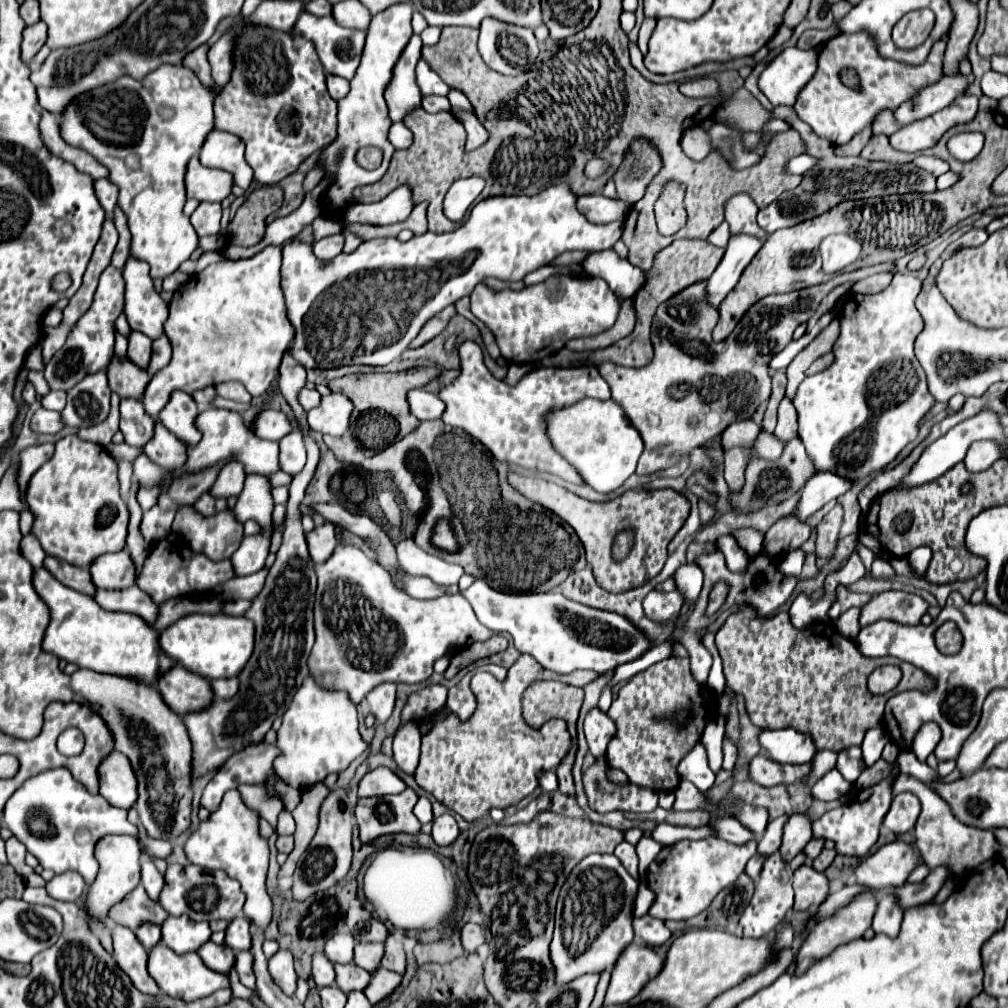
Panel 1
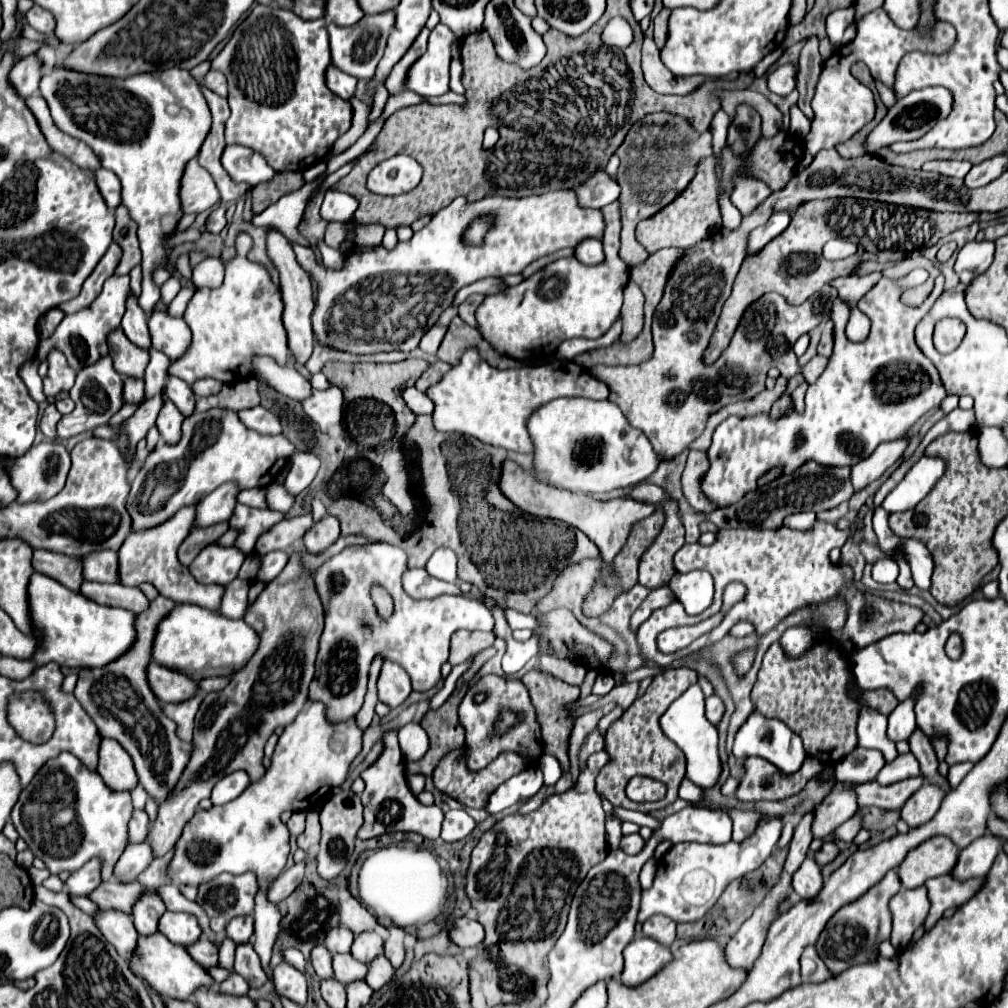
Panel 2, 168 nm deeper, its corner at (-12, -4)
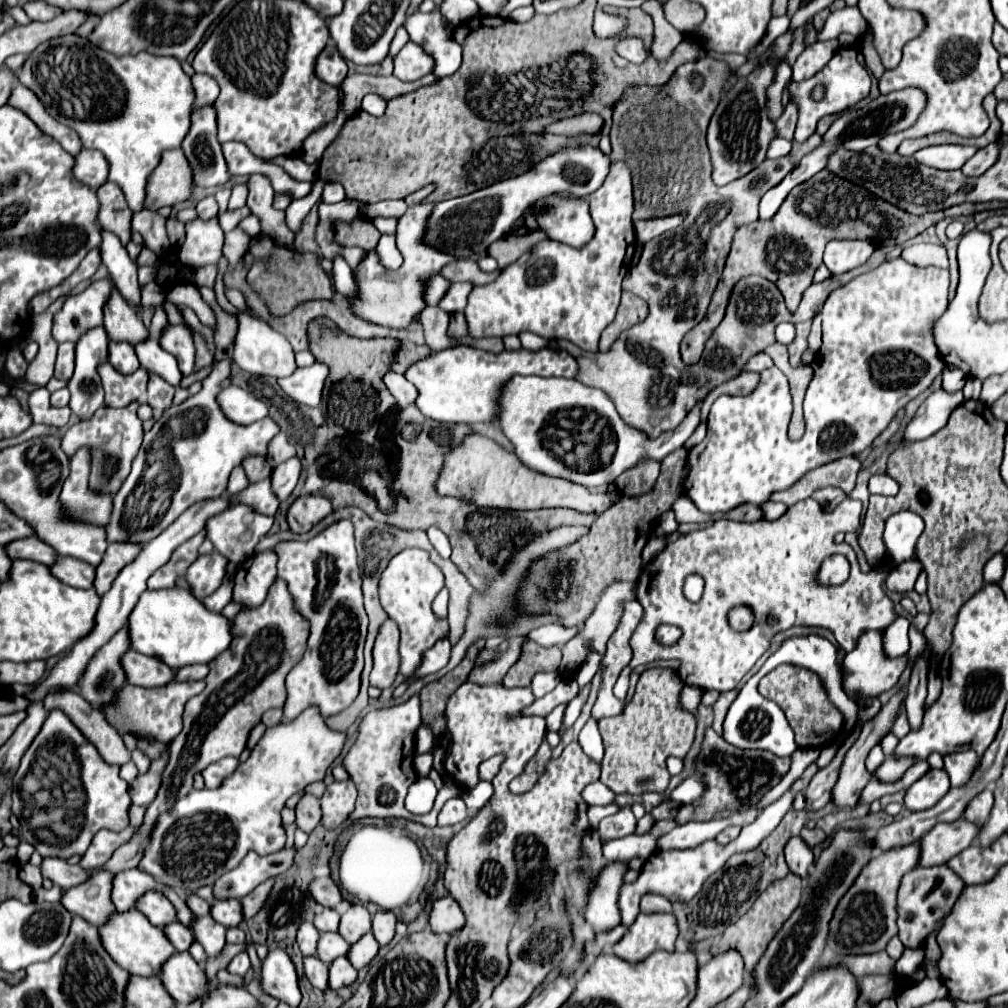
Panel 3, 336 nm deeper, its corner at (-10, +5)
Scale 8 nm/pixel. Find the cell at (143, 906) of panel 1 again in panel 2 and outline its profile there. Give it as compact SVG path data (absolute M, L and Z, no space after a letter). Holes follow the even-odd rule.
M110 880L100 884L88 898L92 898L100 906L100 910L124 910L124 914L130 914L132 902L136 902L136 898L144 894L144 890L148 888L142 886L138 880L126 884Z

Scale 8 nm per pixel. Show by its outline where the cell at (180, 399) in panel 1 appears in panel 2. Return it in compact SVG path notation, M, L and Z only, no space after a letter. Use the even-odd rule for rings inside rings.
M168 376L168 384L166 384L166 396L174 402L174 406L188 418L194 414L196 408L196 396L192 394L192 388L180 380L180 378L172 378Z

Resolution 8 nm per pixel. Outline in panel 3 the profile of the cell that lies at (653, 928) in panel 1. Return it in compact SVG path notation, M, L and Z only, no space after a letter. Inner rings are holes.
M646 893L640 903L640 913L670 913L672 903L656 893Z

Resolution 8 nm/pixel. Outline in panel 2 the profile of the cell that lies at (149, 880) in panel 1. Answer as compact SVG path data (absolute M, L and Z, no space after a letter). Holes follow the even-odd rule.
M164 884L164 886L156 888L156 890L160 890L160 898L164 898L164 904L166 904L168 910L172 910L172 912L188 912L188 914L194 914L194 916L198 918L202 930L204 930L204 936L208 936L210 940L218 942L218 940L216 940L216 934L214 934L214 932L210 930L210 926L208 926L208 916L204 914L204 910L200 910L198 904L186 900L186 898L180 894L178 886L174 886L174 884Z

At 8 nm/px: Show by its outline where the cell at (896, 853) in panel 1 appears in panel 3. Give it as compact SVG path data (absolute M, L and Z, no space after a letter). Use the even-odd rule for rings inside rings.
M966 819L936 825L934 829L930 829L930 833L922 837L920 865L934 867L950 861L950 857L958 855L976 841L978 831L980 827L970 825L970 821Z

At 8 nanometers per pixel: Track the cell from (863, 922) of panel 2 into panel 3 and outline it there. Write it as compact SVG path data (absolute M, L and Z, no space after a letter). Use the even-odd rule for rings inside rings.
M920 839L914 845L906 845L904 849L890 849L872 857L836 907L834 919L830 921L828 947L840 955L876 953L886 949L886 943L898 933L896 893L900 879L904 873L914 869L918 861L920 861Z

